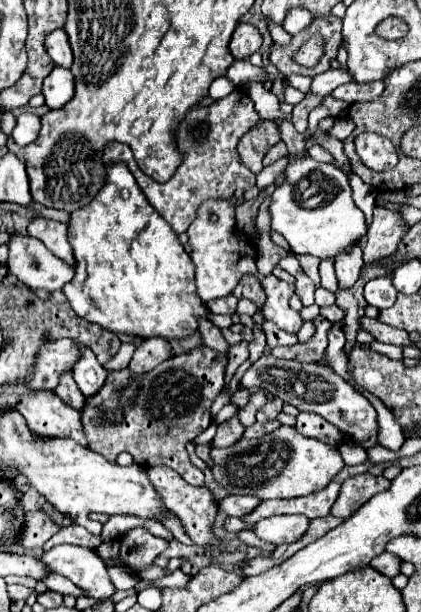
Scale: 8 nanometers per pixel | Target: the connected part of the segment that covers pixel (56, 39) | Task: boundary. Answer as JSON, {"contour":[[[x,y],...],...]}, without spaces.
{"contour":[[[55,30],[51,32],[47,38],[45,38],[45,48],[47,48],[47,54],[51,56],[51,60],[61,66],[61,68],[69,68],[71,62],[73,62],[73,52],[71,52],[71,46],[69,46],[69,40],[67,40],[67,34],[65,30]]]}

